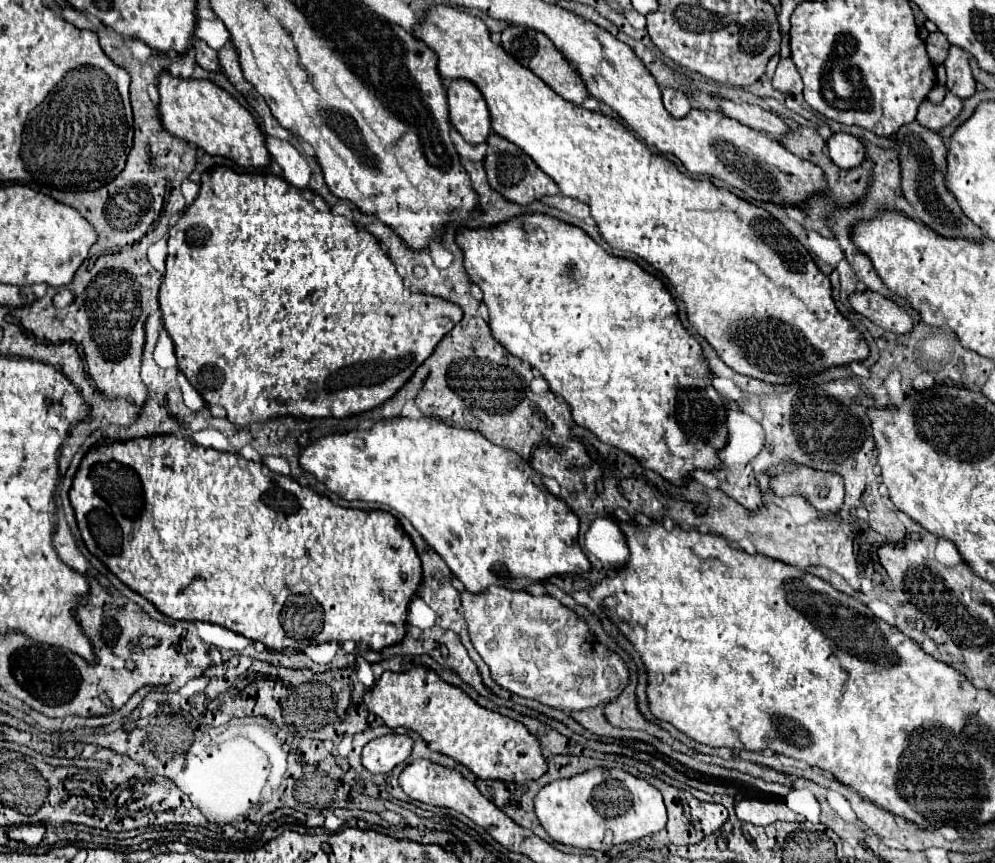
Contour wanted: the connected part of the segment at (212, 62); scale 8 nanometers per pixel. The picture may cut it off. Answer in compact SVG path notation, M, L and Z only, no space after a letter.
M196 40L194 46L192 46L194 54L196 54L196 62L206 68L206 70L212 70L212 72L220 72L220 64L218 64L218 54L214 48L210 48L206 42L202 40Z

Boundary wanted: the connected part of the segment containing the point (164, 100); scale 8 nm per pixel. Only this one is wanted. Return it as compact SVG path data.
M168 70L158 76L160 102L156 106L158 120L166 132L182 138L208 154L232 158L240 166L266 166L270 154L262 142L262 132L252 114L236 102L236 98L210 80L174 78Z

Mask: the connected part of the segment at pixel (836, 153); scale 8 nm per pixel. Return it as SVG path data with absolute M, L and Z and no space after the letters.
M838 132L832 134L832 138L826 142L828 146L828 154L832 158L832 162L840 168L856 168L866 160L866 148L864 144L846 132Z

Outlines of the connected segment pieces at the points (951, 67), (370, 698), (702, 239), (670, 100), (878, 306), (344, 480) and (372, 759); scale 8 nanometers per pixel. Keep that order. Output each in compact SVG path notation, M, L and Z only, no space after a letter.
M950 46L948 58L944 62L948 74L948 90L958 98L968 98L974 94L974 76L968 66L968 52L960 46Z
M422 664L408 672L384 672L380 680L364 692L364 706L390 728L404 726L418 732L432 750L458 760L478 778L526 782L546 772L538 738L532 736L524 724L482 708L458 686L444 682L434 670Z
M436 6L436 8L432 8L426 14L426 20L420 26L414 28L414 36L420 38L420 40L424 40L432 50L436 50L436 54L438 54L438 70L440 70L440 74L444 74L444 78L466 78L466 80L474 82L480 88L480 92L484 94L484 98L488 102L488 108L490 108L492 130L496 134L504 136L506 140L514 142L518 148L522 148L560 186L562 194L574 196L574 198L580 198L582 202L586 202L590 206L590 210L592 210L592 218L596 220L602 238L612 248L638 254L640 258L644 258L646 262L650 262L660 274L664 274L670 280L670 284L674 286L676 298L682 300L684 306L686 306L688 322L716 350L716 354L720 356L720 360L726 362L734 372L750 376L750 378L766 380L766 382L772 382L772 384L784 384L794 374L796 376L810 376L810 374L818 374L818 372L822 372L822 370L826 370L830 366L836 366L836 364L848 364L848 362L854 362L854 360L860 362L860 360L864 360L868 356L868 346L866 346L862 334L856 334L856 330L852 328L852 324L838 312L838 308L836 308L836 304L832 300L830 280L818 270L818 266L814 264L814 260L808 254L808 250L792 234L788 234L784 230L784 226L770 212L766 212L764 208L754 206L754 204L738 198L736 194L732 194L732 192L728 192L724 188L714 186L710 180L688 178L672 162L668 162L668 160L652 154L648 150L648 146L642 144L632 132L628 132L618 120L614 120L610 116L604 116L602 112L586 110L586 108L582 108L578 104L572 104L572 102L560 98L534 72L530 72L528 68L520 66L512 56L508 56L502 46L492 44L488 28L476 16L470 16L466 12L458 12L456 8L450 8L450 6Z
M664 88L662 90L662 98L664 98L664 106L666 110L674 116L674 118L684 118L690 112L690 102L688 96L682 90L676 88Z
M858 290L848 296L848 302L856 312L870 318L876 326L884 330L890 330L896 334L906 334L912 330L912 318L908 316L908 312L878 292Z
M396 416L396 418L380 420L380 424L372 426L370 430L354 428L354 430L348 430L348 432L342 432L342 434L328 434L328 436L320 436L316 440L310 440L310 444L302 446L298 462L300 462L302 470L316 476L318 482L322 482L328 490L336 492L340 498L386 504L386 506L394 508L396 512L400 512L402 516L406 516L412 522L412 526L420 532L420 536L438 552L438 556L448 564L452 574L470 592L482 592L490 584L504 586L504 588L510 588L510 590L526 590L526 586L530 582L542 582L544 578L548 578L552 574L582 574L582 572L590 570L590 562L588 562L588 558L584 556L584 552L580 550L580 546L576 542L576 538L578 538L578 516L564 504L564 500L558 500L556 496L552 496L540 484L540 476L530 468L528 462L524 462L516 452L492 444L480 432L466 430L466 428L452 428L452 426L448 426L448 424L444 424L436 418L416 418L416 420L412 420L412 418Z
M388 734L370 740L362 750L362 764L372 774L390 772L410 756L412 746L414 740L408 734Z

